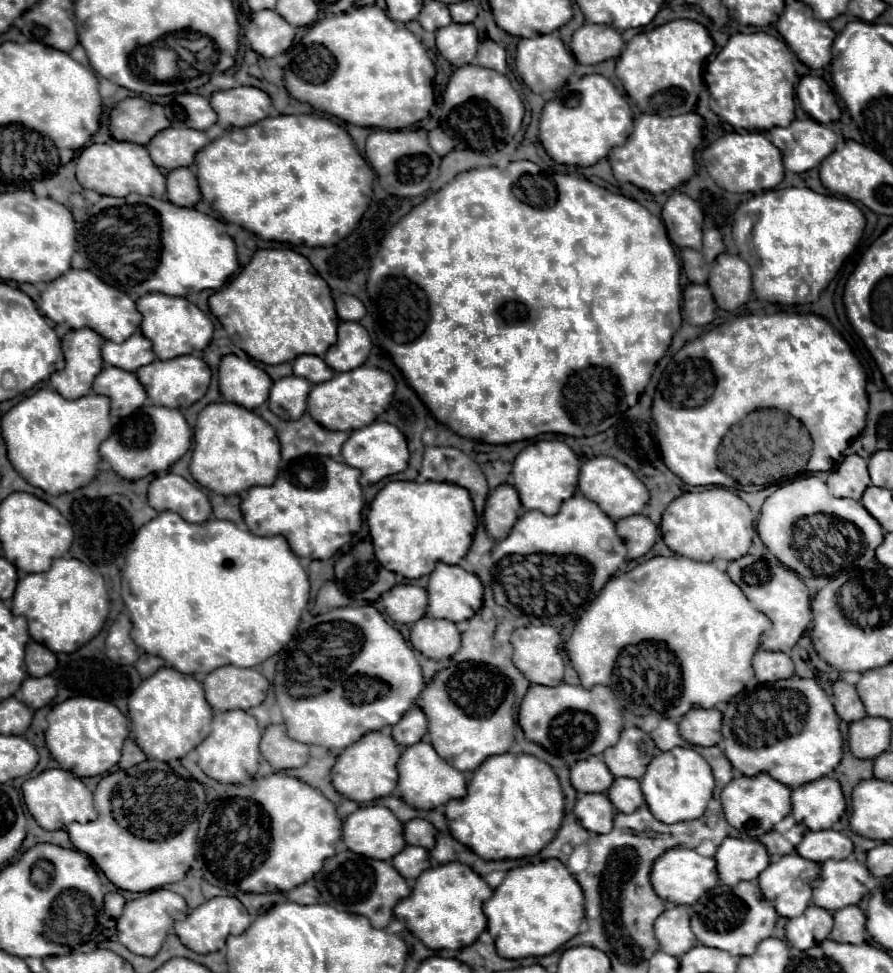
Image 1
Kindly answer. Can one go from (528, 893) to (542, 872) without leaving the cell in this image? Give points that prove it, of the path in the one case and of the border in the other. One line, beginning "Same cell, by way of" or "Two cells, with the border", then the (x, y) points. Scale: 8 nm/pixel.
Same cell, by way of (538, 883)

